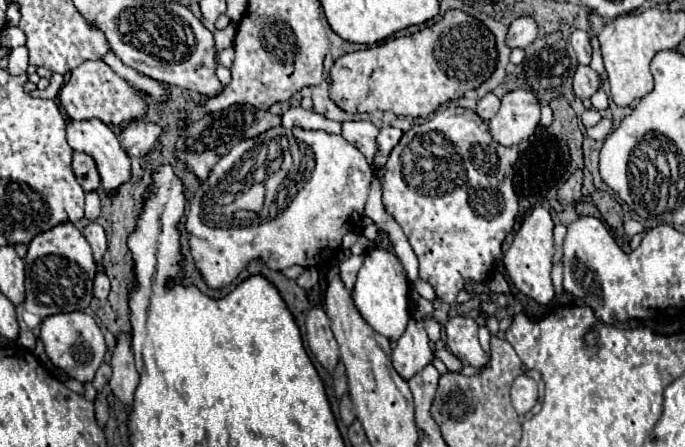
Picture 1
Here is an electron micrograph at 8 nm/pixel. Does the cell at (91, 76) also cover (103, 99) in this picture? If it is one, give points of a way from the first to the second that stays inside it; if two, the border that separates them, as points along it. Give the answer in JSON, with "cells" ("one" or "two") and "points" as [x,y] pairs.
{"cells":"one","points":[[105,92]]}

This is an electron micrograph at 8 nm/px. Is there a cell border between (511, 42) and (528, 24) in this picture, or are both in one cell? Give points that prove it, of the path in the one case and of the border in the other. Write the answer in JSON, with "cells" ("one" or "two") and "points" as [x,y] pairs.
{"cells":"one","points":[[523,37]]}

